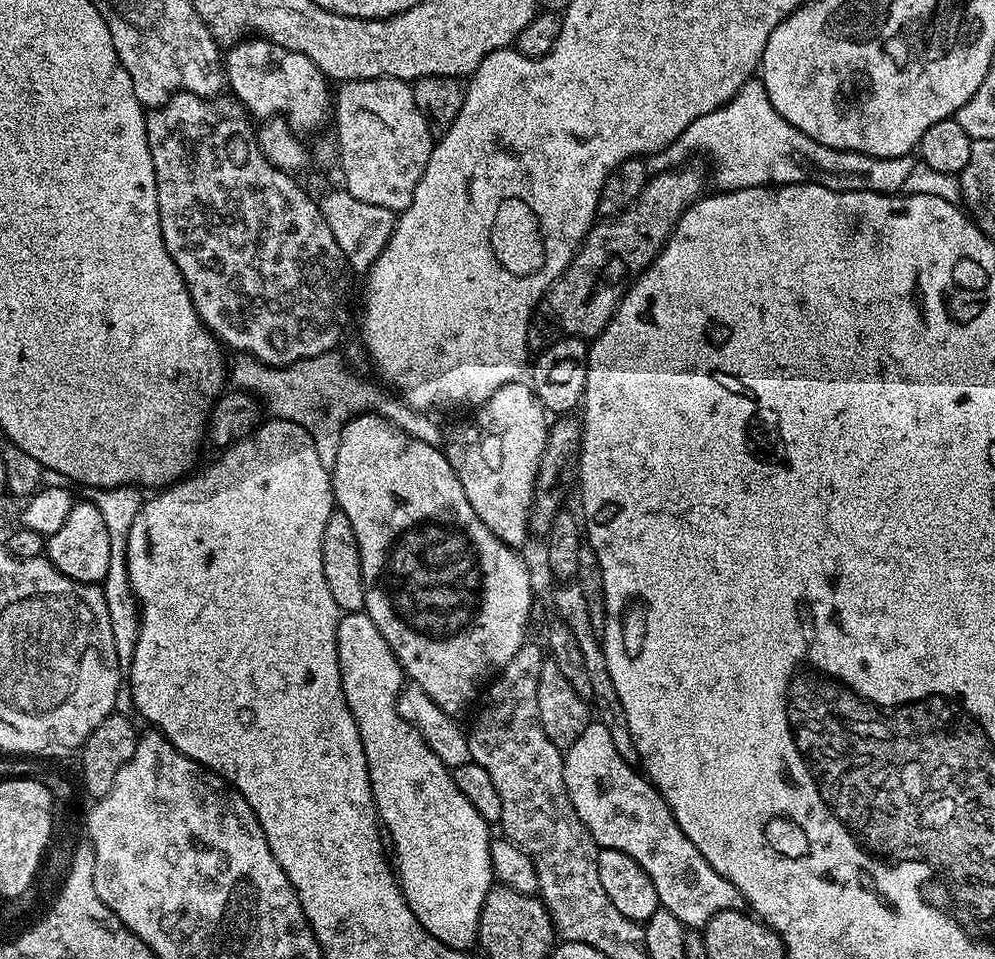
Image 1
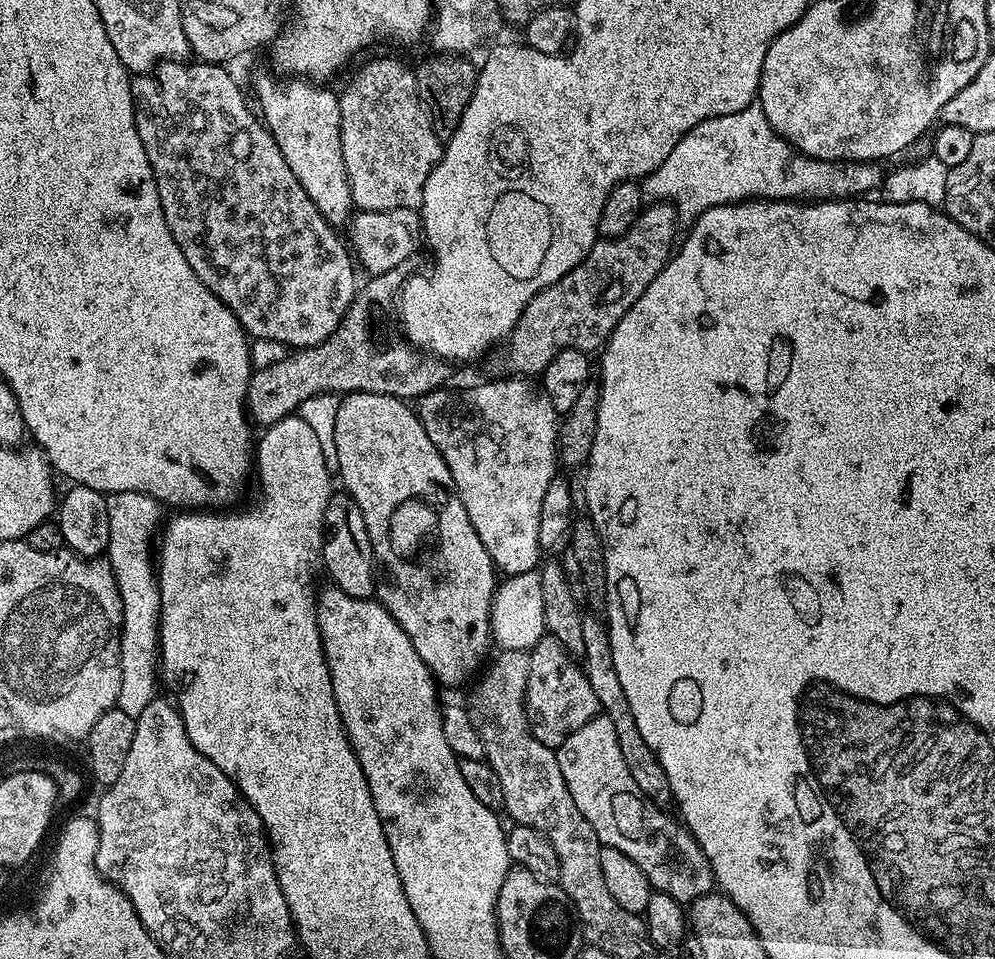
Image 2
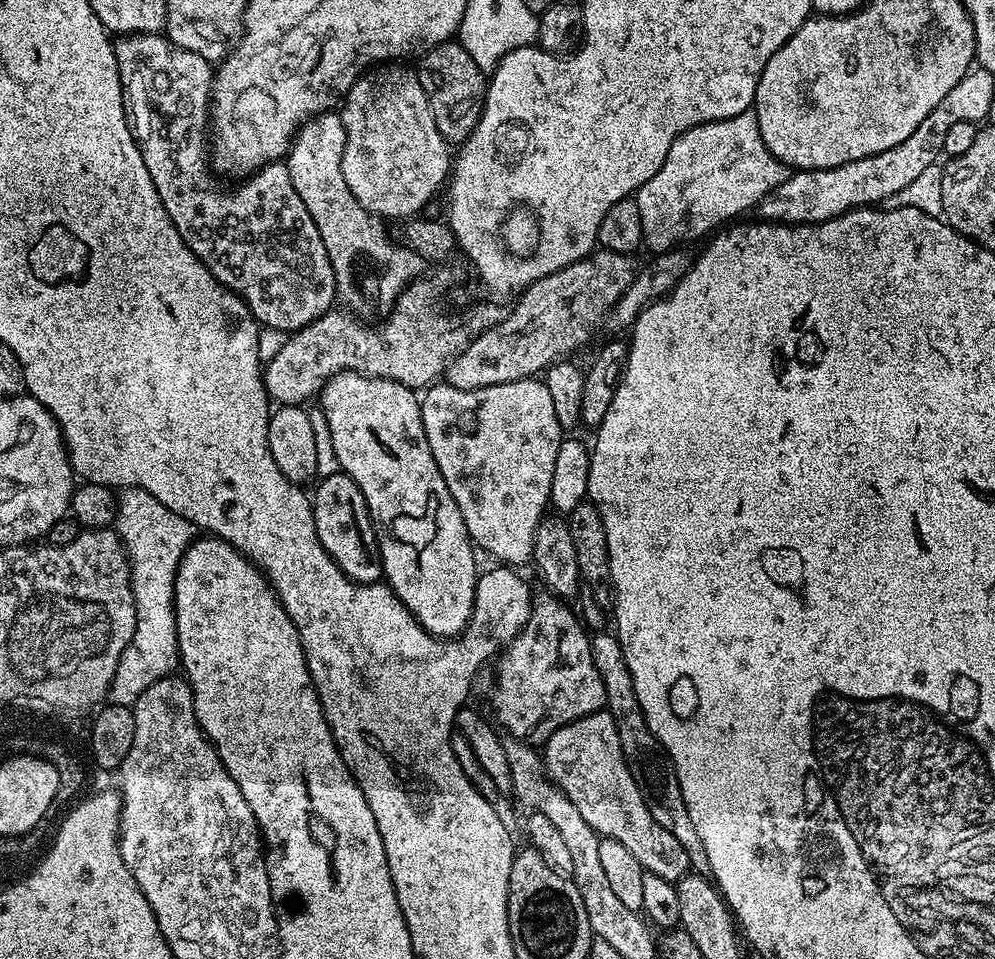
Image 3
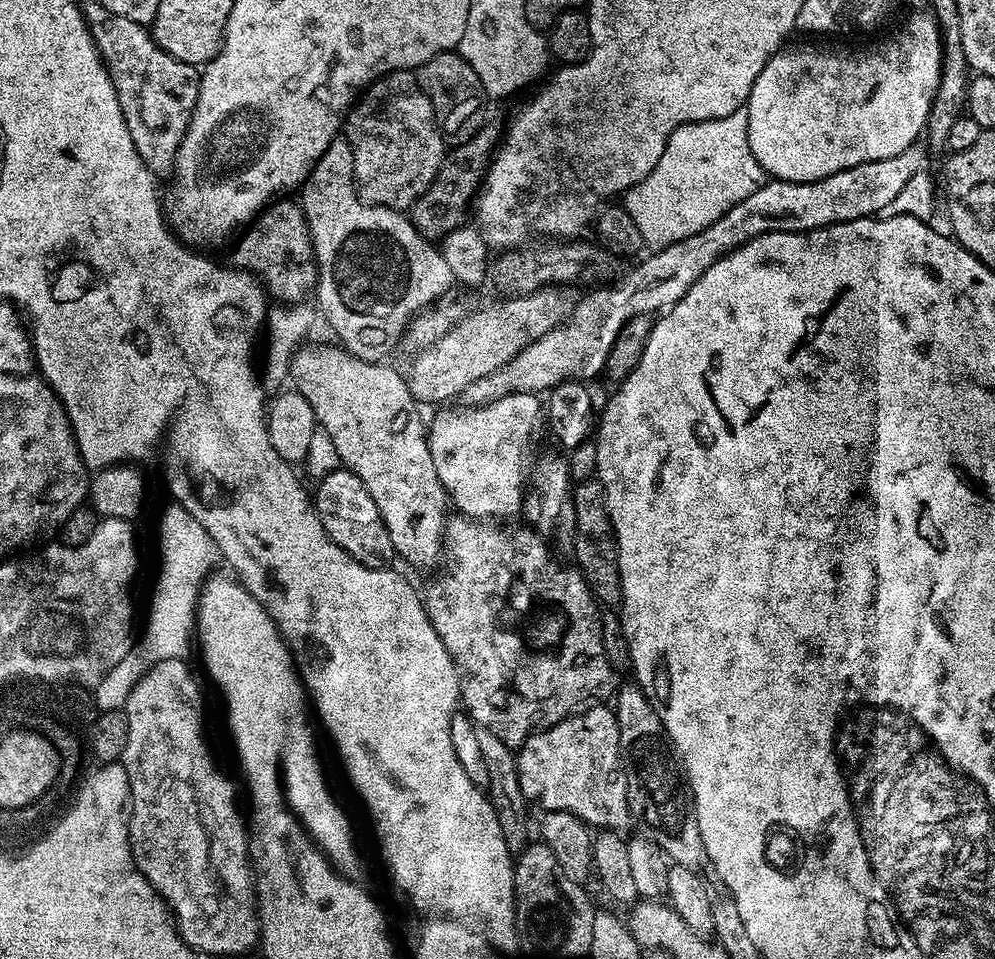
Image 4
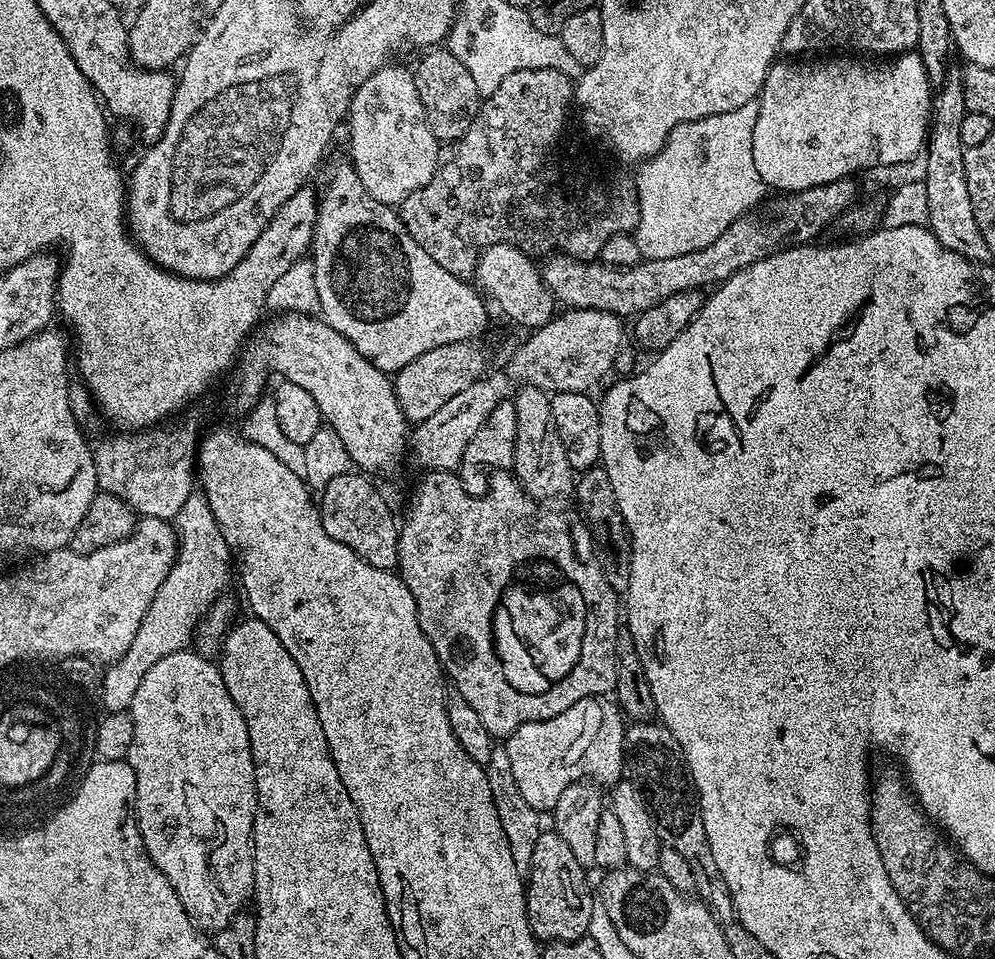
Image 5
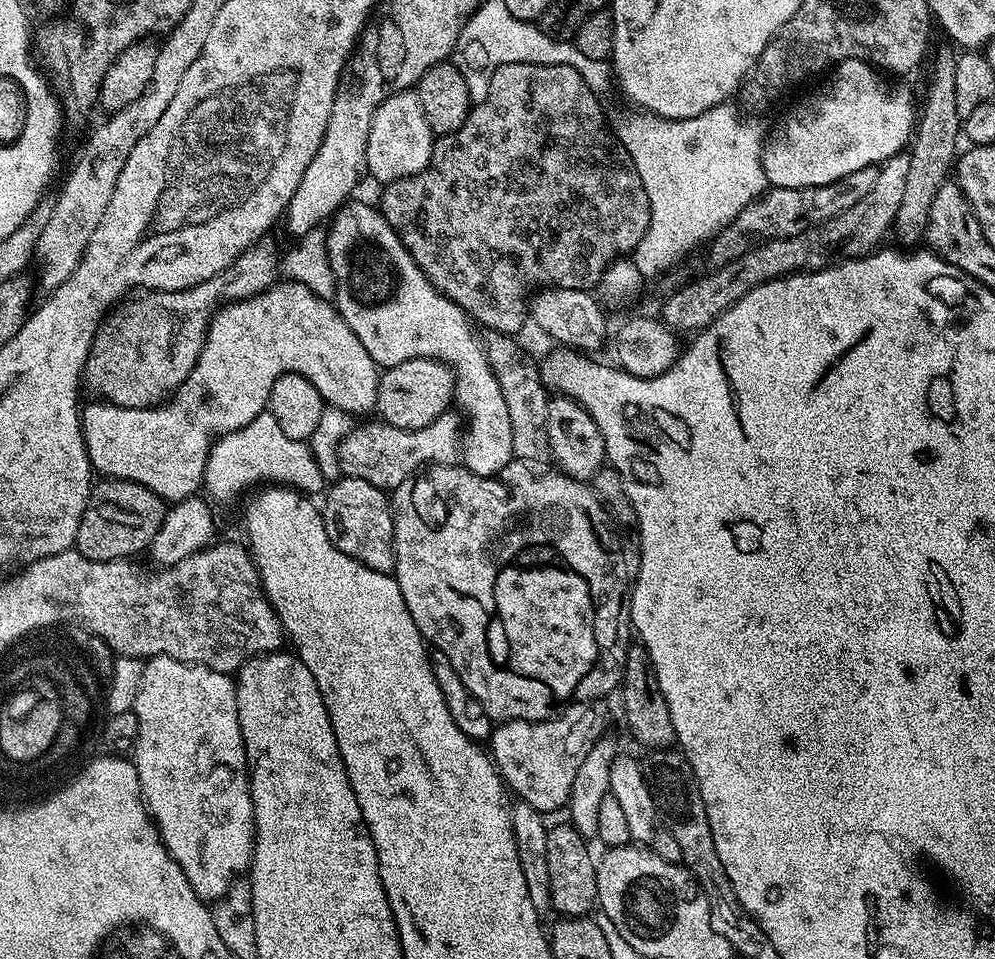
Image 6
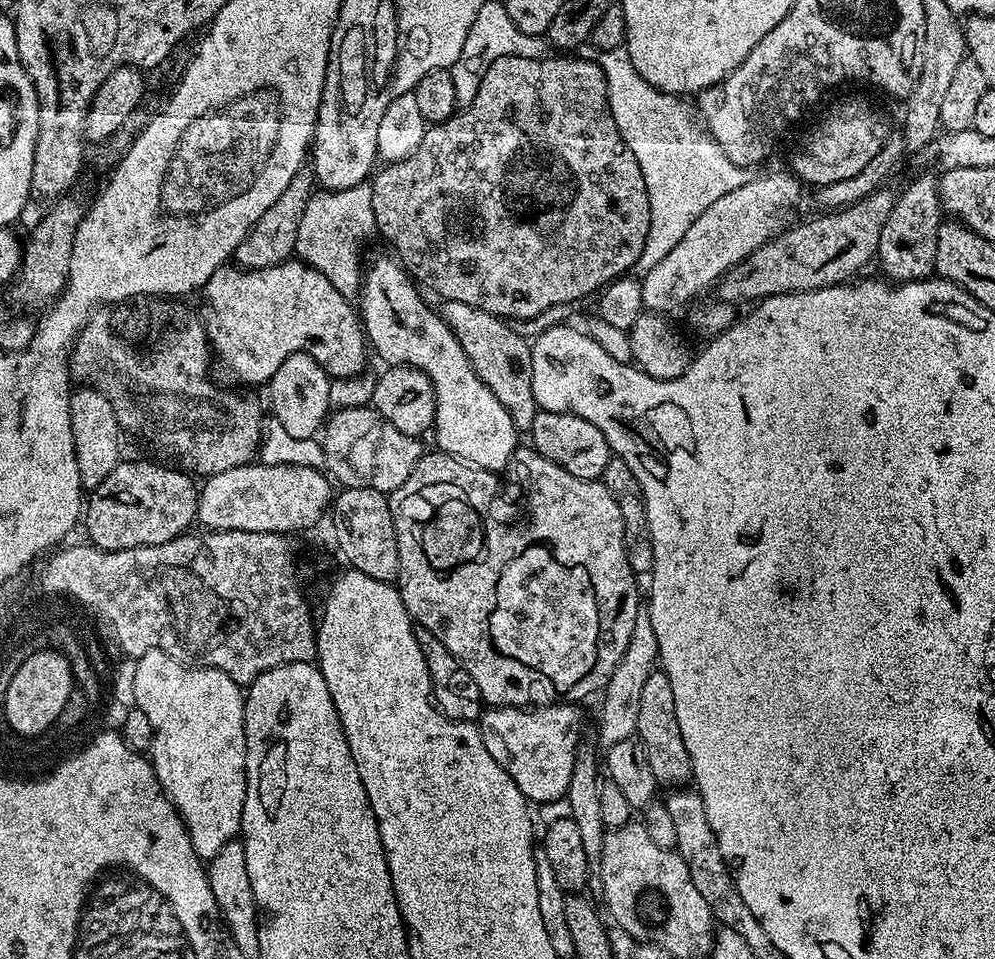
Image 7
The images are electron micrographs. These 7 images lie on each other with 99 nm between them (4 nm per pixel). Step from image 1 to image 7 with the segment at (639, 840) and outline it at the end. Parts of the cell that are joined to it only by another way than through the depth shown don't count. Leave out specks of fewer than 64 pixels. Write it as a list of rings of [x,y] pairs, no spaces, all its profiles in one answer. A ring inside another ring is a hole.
[[[557,702],[547,706],[522,708],[489,707],[481,715],[478,727],[490,758],[514,778],[518,790],[533,805],[563,801],[568,795],[580,739],[580,712],[575,703]]]

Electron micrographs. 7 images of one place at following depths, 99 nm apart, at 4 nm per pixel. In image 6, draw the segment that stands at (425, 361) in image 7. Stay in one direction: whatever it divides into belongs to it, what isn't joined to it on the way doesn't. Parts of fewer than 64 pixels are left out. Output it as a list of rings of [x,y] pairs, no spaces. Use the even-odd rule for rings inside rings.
[[[355,202],[342,205],[327,225],[326,235],[328,238],[328,261],[330,262],[330,270],[333,271],[333,277],[336,279],[336,293],[334,295],[336,309],[342,314],[346,326],[350,326],[350,330],[354,330],[354,334],[358,334],[358,342],[362,342],[362,346],[366,346],[366,354],[370,354],[370,358],[377,366],[401,364],[407,360],[422,358],[423,356],[428,360],[440,360],[444,364],[449,365],[452,371],[456,373],[456,395],[454,400],[458,405],[459,411],[466,417],[466,431],[462,436],[463,467],[467,468],[469,472],[487,478],[492,478],[500,474],[496,472],[502,471],[508,463],[511,465],[514,460],[512,455],[512,439],[510,438],[510,410],[506,410],[506,398],[502,398],[502,390],[498,386],[498,378],[494,378],[494,370],[488,361],[488,353],[485,345],[482,343],[481,337],[480,340],[476,337],[477,329],[470,323],[469,316],[450,298],[446,298],[441,294],[439,290],[428,281],[426,274],[422,274],[418,262],[414,262],[410,250],[406,250],[406,246],[400,241],[398,234],[390,226],[390,222],[386,222],[386,218],[380,213],[379,207],[372,205],[371,208],[368,204],[355,204]]]

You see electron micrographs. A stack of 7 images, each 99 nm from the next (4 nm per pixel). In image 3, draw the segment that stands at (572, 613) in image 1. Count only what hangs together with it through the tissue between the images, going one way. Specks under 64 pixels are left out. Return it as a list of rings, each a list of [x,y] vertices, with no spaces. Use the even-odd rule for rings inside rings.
[[[611,631],[595,633],[591,637],[594,666],[598,666],[602,686],[606,690],[606,710],[614,718],[618,726],[618,738],[622,746],[622,754],[632,777],[640,785],[646,806],[654,818],[661,824],[688,852],[691,871],[696,874],[708,872],[706,850],[702,850],[702,842],[698,838],[698,830],[694,830],[694,822],[690,822],[690,814],[686,810],[686,802],[682,798],[682,786],[678,782],[676,767],[672,759],[660,745],[660,740],[648,729],[644,720],[642,706],[638,706],[638,694],[634,694],[634,682],[630,678],[630,670],[626,666],[626,658],[622,654],[622,646]]]

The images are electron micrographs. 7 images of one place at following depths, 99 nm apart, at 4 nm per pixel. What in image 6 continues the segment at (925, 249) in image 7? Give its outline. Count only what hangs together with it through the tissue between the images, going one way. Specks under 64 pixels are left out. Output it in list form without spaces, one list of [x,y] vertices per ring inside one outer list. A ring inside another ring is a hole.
[[[949,45],[946,46],[937,50],[930,66],[924,104],[921,103],[917,126],[908,150],[909,176],[906,178],[905,191],[892,227],[893,233],[896,232],[899,240],[906,244],[921,241],[929,220],[930,203],[934,200],[939,186],[947,181],[958,152],[956,144],[960,142],[962,117],[955,105],[956,54]]]

